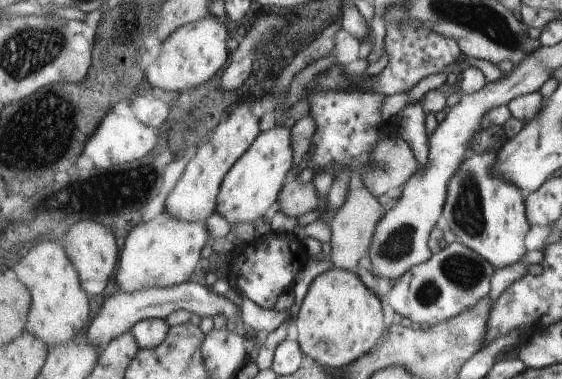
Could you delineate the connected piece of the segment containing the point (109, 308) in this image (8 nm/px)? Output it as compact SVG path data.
M188 280L170 288L149 288L132 294L115 293L105 300L97 316L85 330L85 335L86 339L96 344L98 350L102 352L118 336L131 332L137 322L149 318L168 318L177 309L185 309L202 317L222 315L229 321L235 321L241 315L241 308L229 297L215 293L209 286Z

